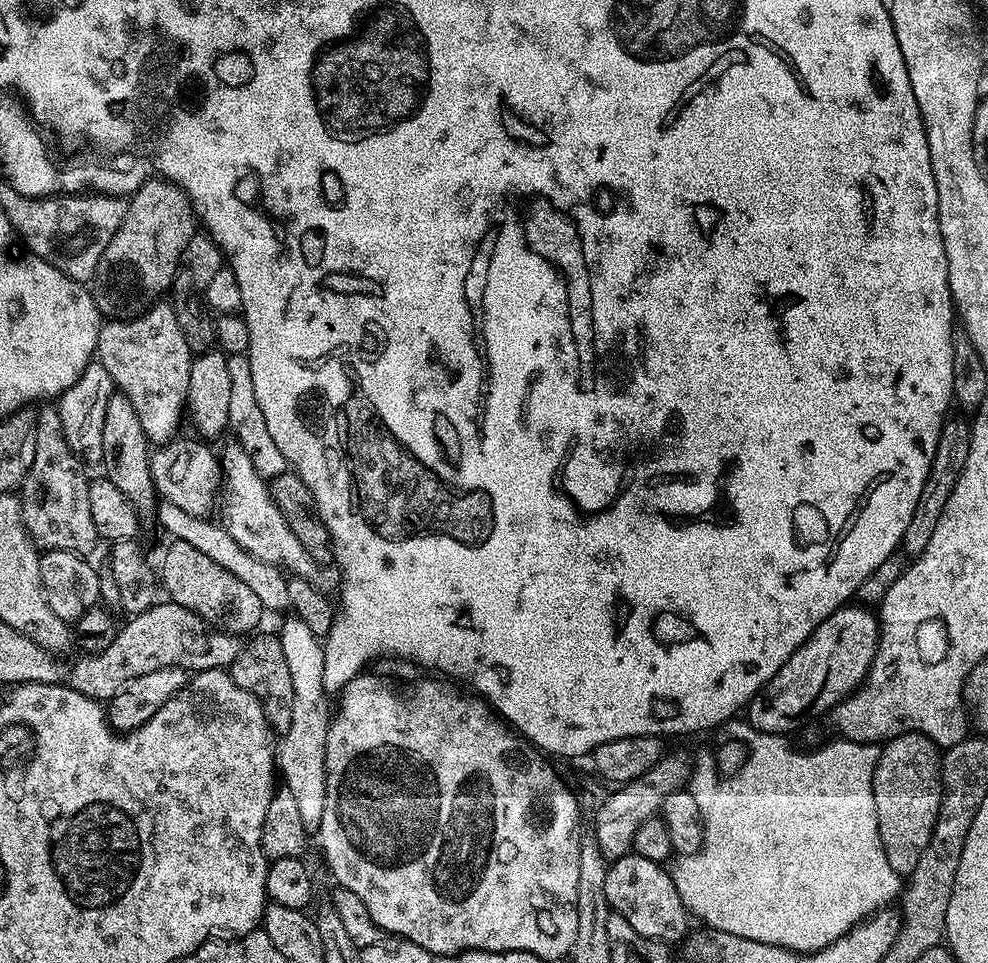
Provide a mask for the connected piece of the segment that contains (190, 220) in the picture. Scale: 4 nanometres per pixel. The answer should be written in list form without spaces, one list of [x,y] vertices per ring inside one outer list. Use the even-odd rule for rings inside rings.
[[[163,178],[147,180],[127,201],[122,226],[110,238],[110,246],[96,267],[90,291],[101,313],[108,318],[124,318],[159,301],[160,295],[171,289],[186,246],[197,234],[196,211],[180,185]]]

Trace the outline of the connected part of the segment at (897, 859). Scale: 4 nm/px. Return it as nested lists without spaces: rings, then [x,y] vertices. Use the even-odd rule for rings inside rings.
[[[920,732],[895,736],[881,747],[880,757],[872,775],[874,806],[878,814],[878,830],[890,867],[901,878],[912,875],[922,850],[930,842],[934,822],[942,802],[944,788],[940,784],[941,749]]]

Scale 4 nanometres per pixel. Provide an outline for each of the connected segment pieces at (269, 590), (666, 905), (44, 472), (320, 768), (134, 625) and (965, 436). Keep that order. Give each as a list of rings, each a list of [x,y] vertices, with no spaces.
[[[160,500],[155,505],[155,516],[157,522],[169,532],[169,537],[172,540],[181,540],[189,546],[194,546],[194,550],[206,554],[206,558],[218,562],[218,566],[222,566],[222,570],[230,570],[230,574],[234,574],[234,578],[239,578],[246,586],[250,586],[250,590],[254,590],[254,595],[258,597],[258,602],[264,608],[265,613],[280,612],[289,607],[289,577],[281,569],[262,562],[258,558],[254,558],[254,554],[242,550],[242,546],[238,546],[238,542],[234,542],[234,538],[230,538],[230,534],[223,524],[212,518],[186,514],[186,510],[174,506],[174,502],[166,502],[165,500]]]
[[[635,854],[619,856],[608,865],[606,874],[606,898],[615,915],[626,918],[638,934],[651,940],[659,940],[669,946],[683,941],[690,931],[690,913],[672,881],[672,873],[664,864],[650,862]]]
[[[52,402],[45,403],[39,409],[36,418],[36,453],[34,462],[24,479],[20,501],[28,537],[35,542],[37,549],[66,550],[67,552],[88,554],[88,551],[98,544],[98,537],[94,530],[94,518],[90,515],[89,477],[84,476],[84,469],[86,468],[80,456],[70,448],[63,436],[63,424],[59,420],[57,405]]]
[[[292,614],[278,631],[280,653],[290,670],[290,683],[294,686],[294,715],[290,726],[279,737],[275,749],[276,763],[283,787],[294,794],[302,826],[309,834],[320,831],[322,810],[326,810],[326,738],[330,723],[329,693],[324,690],[322,670],[324,669],[324,646],[321,637],[316,636]]]
[[[157,602],[150,610],[125,621],[117,627],[114,642],[110,642],[106,650],[77,655],[66,677],[68,687],[92,700],[107,702],[130,682],[130,678],[139,678],[153,670],[182,668],[189,674],[215,668],[228,670],[240,656],[242,640],[239,635],[212,627],[198,618],[198,614],[186,610],[186,606]]]
[[[954,416],[945,419],[938,438],[938,446],[934,450],[930,474],[922,486],[918,506],[914,506],[914,518],[910,518],[910,526],[906,526],[902,552],[905,552],[908,558],[920,556],[922,550],[926,550],[926,542],[930,542],[930,534],[934,534],[934,526],[938,526],[938,518],[942,518],[942,510],[966,466],[966,458],[970,455],[972,425],[967,419],[964,421],[962,417]]]

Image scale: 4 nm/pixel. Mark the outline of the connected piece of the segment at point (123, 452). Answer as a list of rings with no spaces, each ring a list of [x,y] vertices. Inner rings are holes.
[[[119,390],[114,391],[106,403],[106,418],[103,419],[103,475],[126,498],[136,506],[137,513],[151,513],[158,497],[156,487],[150,474],[150,441],[142,430],[142,422],[138,422],[138,414],[134,414],[134,406],[130,406],[130,398],[126,398]]]

